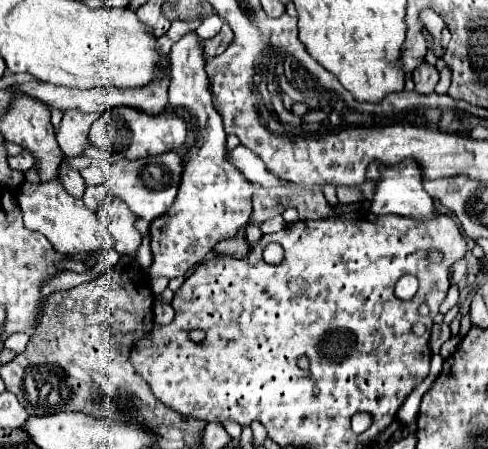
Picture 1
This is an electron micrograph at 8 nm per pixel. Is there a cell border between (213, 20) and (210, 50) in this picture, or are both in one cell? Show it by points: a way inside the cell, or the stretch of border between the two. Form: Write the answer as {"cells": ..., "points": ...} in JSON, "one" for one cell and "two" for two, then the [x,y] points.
{"cells":"two","points":[[202,41],[213,39],[217,34],[219,34],[224,23]]}

